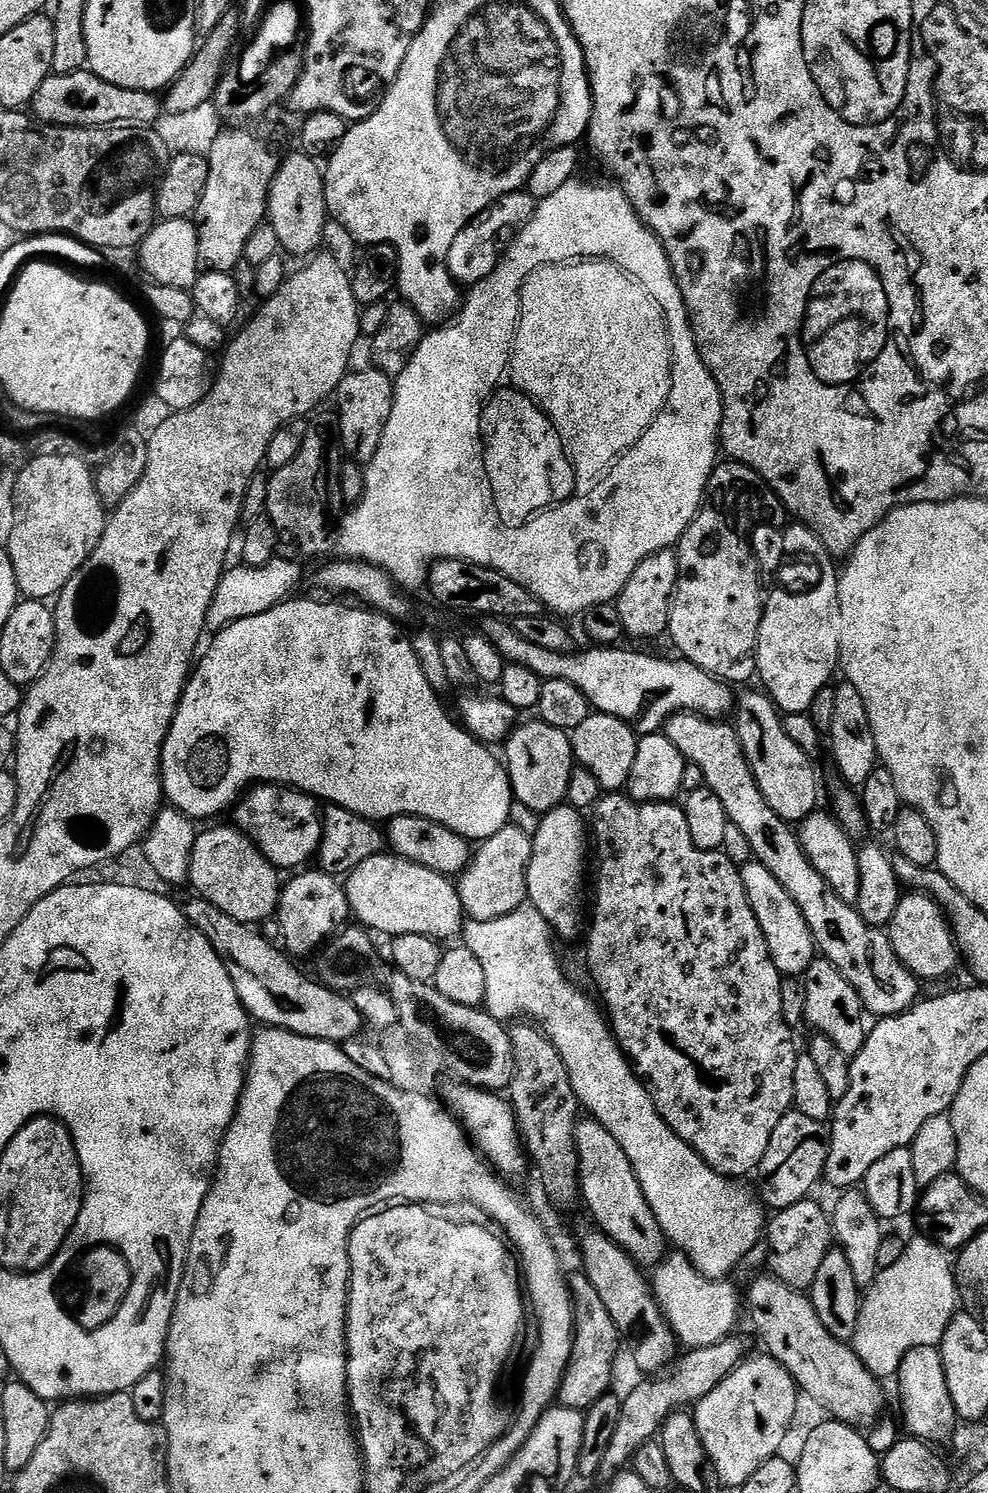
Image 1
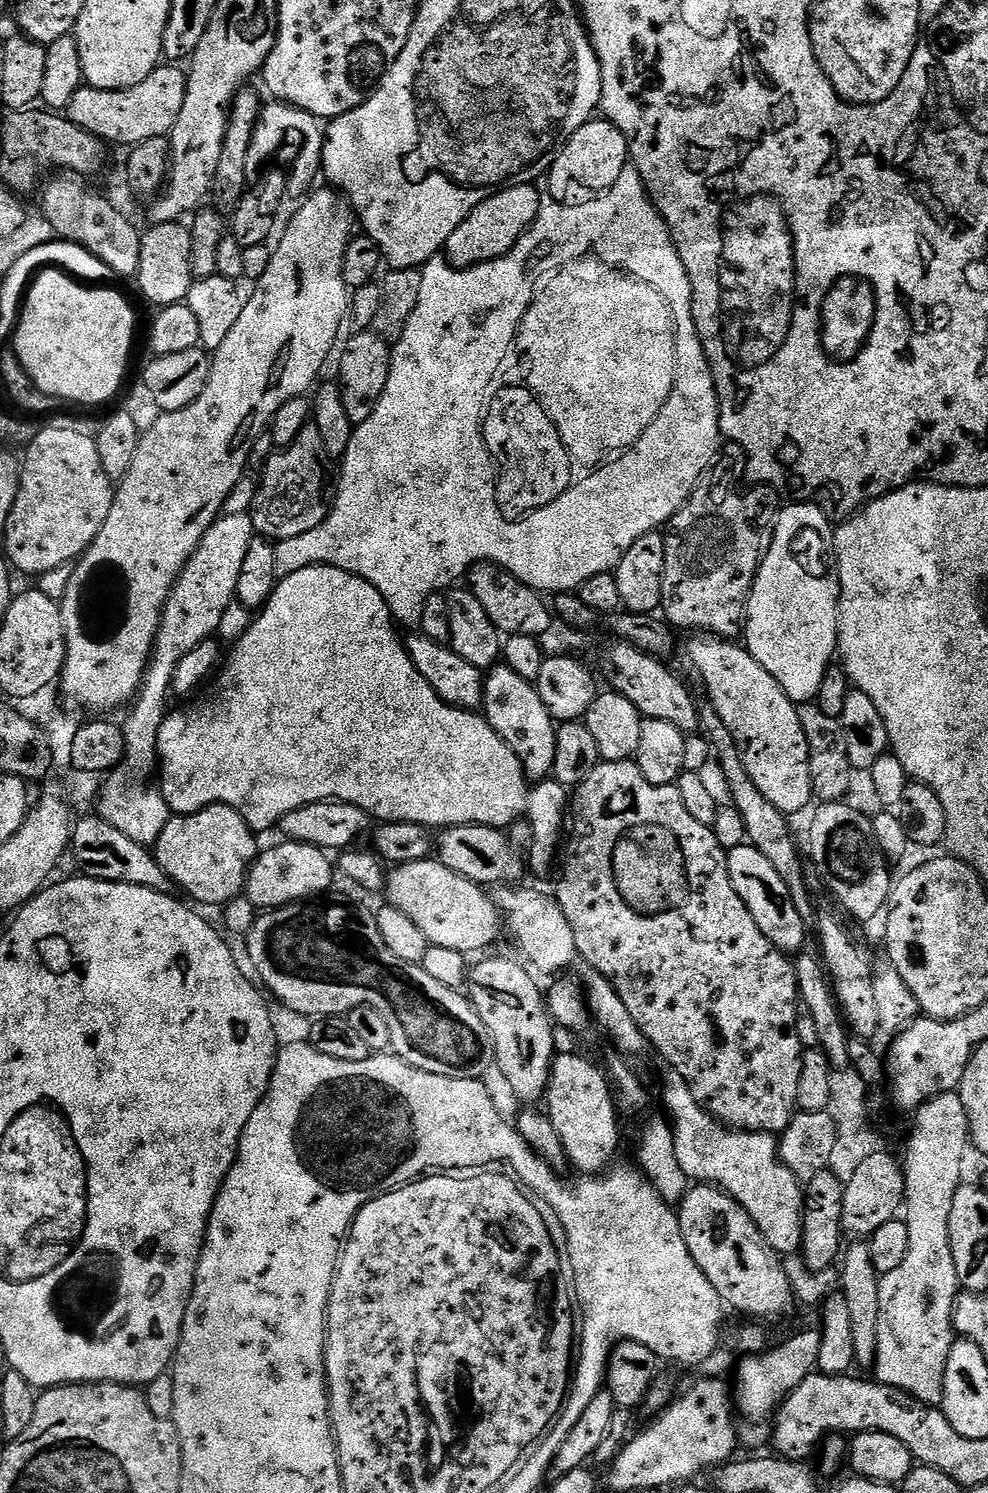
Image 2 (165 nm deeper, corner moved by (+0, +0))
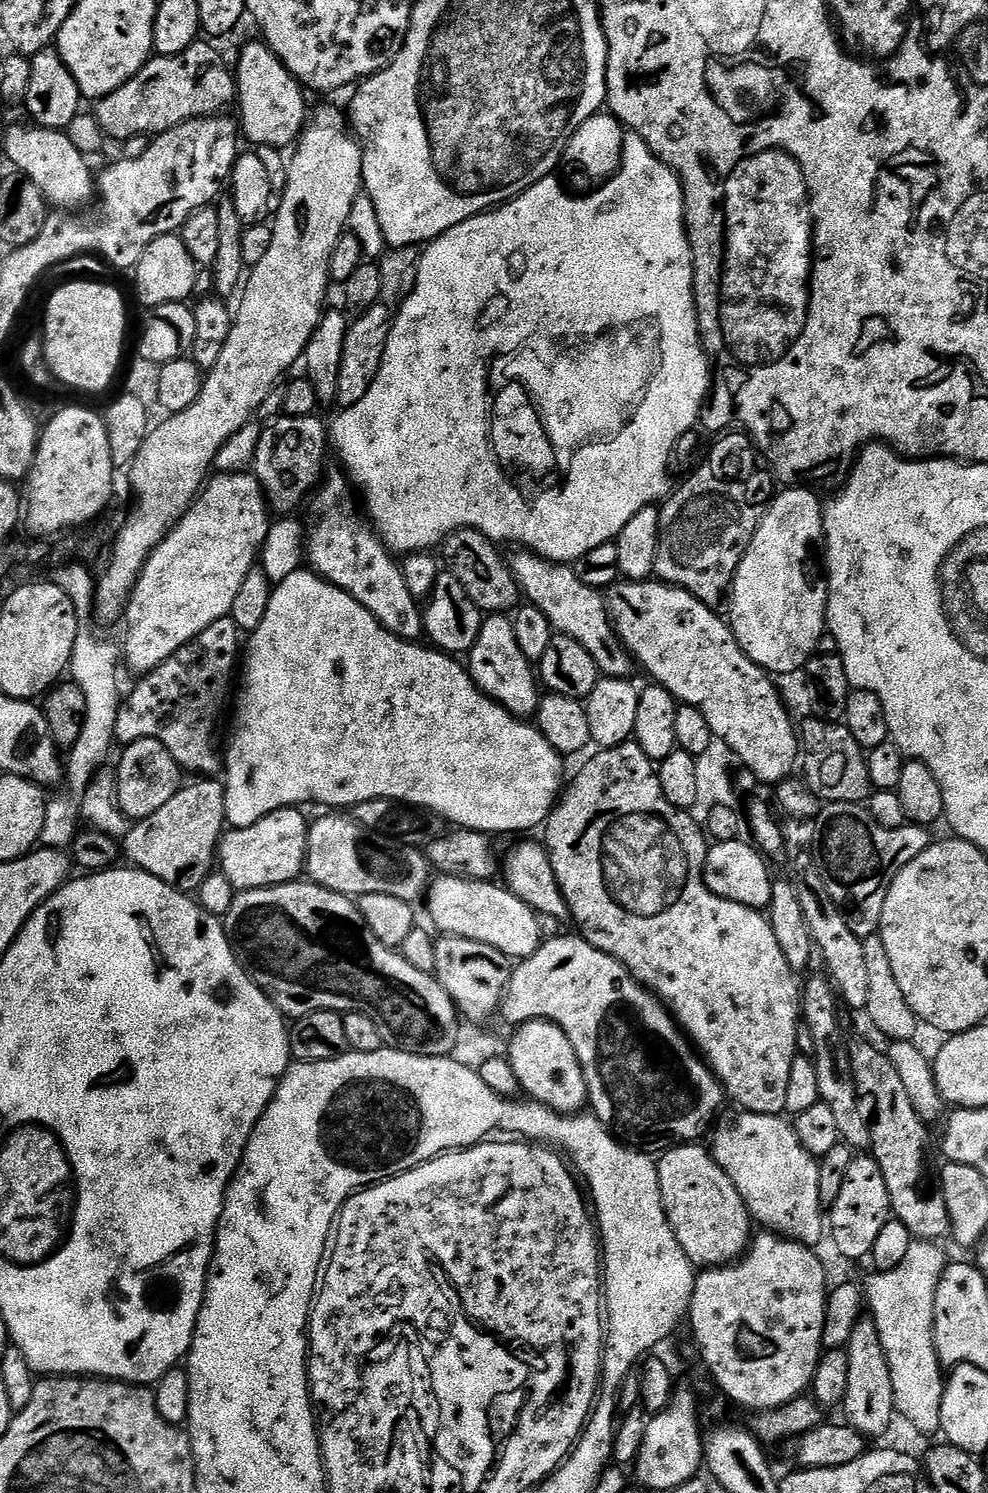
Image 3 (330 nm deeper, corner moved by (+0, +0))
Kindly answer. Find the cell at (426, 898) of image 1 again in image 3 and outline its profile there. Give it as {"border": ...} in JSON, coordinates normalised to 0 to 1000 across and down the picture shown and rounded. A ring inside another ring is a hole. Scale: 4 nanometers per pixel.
{"border":[[[442,586],[433,593],[433,614],[450,627],[476,628],[500,634],[508,640],[525,644],[547,635],[548,614],[513,594],[492,589],[469,589],[463,587]]]}

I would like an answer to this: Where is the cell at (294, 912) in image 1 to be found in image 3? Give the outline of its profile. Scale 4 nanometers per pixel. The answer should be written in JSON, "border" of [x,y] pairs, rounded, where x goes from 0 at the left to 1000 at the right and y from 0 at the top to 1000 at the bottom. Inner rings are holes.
{"border":[[[303,541],[286,541],[269,548],[265,548],[257,553],[248,555],[235,555],[228,557],[223,561],[221,569],[221,581],[234,591],[239,596],[249,595],[272,595],[282,592],[295,592],[305,589],[312,577],[312,555],[313,550],[308,550],[308,547]]]}

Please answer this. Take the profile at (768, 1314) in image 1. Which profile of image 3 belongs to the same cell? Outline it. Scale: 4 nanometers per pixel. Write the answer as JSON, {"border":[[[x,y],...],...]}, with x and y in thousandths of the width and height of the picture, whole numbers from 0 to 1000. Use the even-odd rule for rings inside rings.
{"border":[[[697,765],[677,768],[669,774],[673,774],[667,775],[664,783],[670,808],[690,837],[701,847],[716,851],[742,846],[757,838],[763,827],[763,818],[735,784],[727,781],[716,768],[709,768]]]}

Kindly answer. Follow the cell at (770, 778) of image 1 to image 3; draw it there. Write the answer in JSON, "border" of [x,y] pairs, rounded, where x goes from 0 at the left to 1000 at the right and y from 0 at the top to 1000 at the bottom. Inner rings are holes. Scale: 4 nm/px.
{"border":[[[657,387],[654,388],[634,388],[629,388],[627,390],[614,395],[613,401],[615,403],[615,413],[623,419],[623,423],[628,426],[628,429],[636,434],[636,437],[639,438],[640,441],[644,443],[649,448],[653,447],[658,452],[661,453],[663,457],[667,460],[673,461],[683,469],[688,472],[697,472],[706,476],[711,476],[711,479],[715,481],[715,484],[719,486],[722,494],[732,496],[742,504],[744,508],[749,509],[754,515],[762,518],[766,523],[770,526],[780,525],[785,526],[790,523],[799,522],[803,519],[802,514],[807,514],[808,507],[812,504],[812,498],[808,495],[807,486],[802,486],[802,482],[798,480],[798,474],[794,472],[794,469],[789,467],[789,463],[785,461],[786,456],[782,455],[778,451],[774,450],[772,447],[765,445],[757,439],[751,435],[751,433],[745,429],[745,425],[741,423],[740,417],[736,415],[733,415],[729,413],[724,413],[722,408],[716,405],[712,405],[706,401],[702,401],[692,394],[685,394],[682,391],[673,391],[664,387]]]}

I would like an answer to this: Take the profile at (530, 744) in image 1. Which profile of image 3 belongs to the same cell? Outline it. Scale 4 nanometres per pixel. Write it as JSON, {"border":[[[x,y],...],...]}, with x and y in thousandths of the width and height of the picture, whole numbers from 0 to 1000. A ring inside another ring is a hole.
{"border":[[[517,412],[490,413],[488,419],[484,422],[484,430],[480,430],[478,436],[473,437],[472,447],[477,450],[482,460],[491,463],[497,469],[507,472],[517,480],[541,480],[549,468],[549,461],[545,457],[539,443],[534,442],[524,433],[524,427],[520,425]]]}

